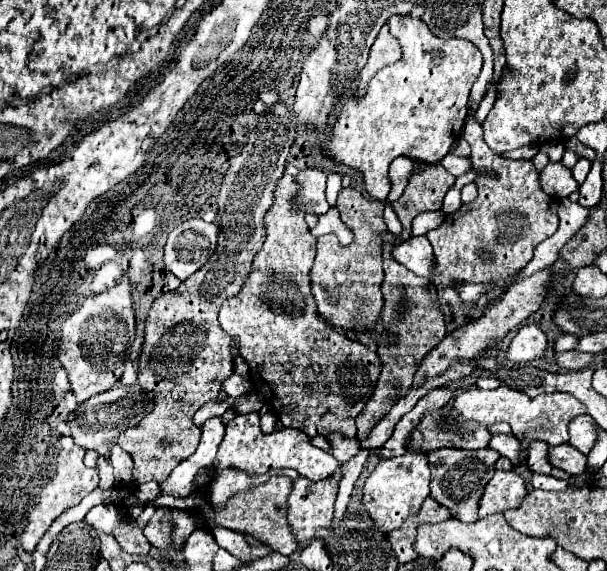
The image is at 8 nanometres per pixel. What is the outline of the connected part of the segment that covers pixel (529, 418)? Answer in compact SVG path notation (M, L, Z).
M500 385L494 391L482 391L478 387L468 389L454 399L454 407L466 419L476 419L482 425L492 425L494 421L506 421L520 443L520 459L528 457L528 447L532 441L544 441L550 447L568 443L570 419L586 413L586 407L572 395L564 395L556 391L556 393L544 393L534 399L528 399L528 395L524 395L522 391L514 391L504 385Z

